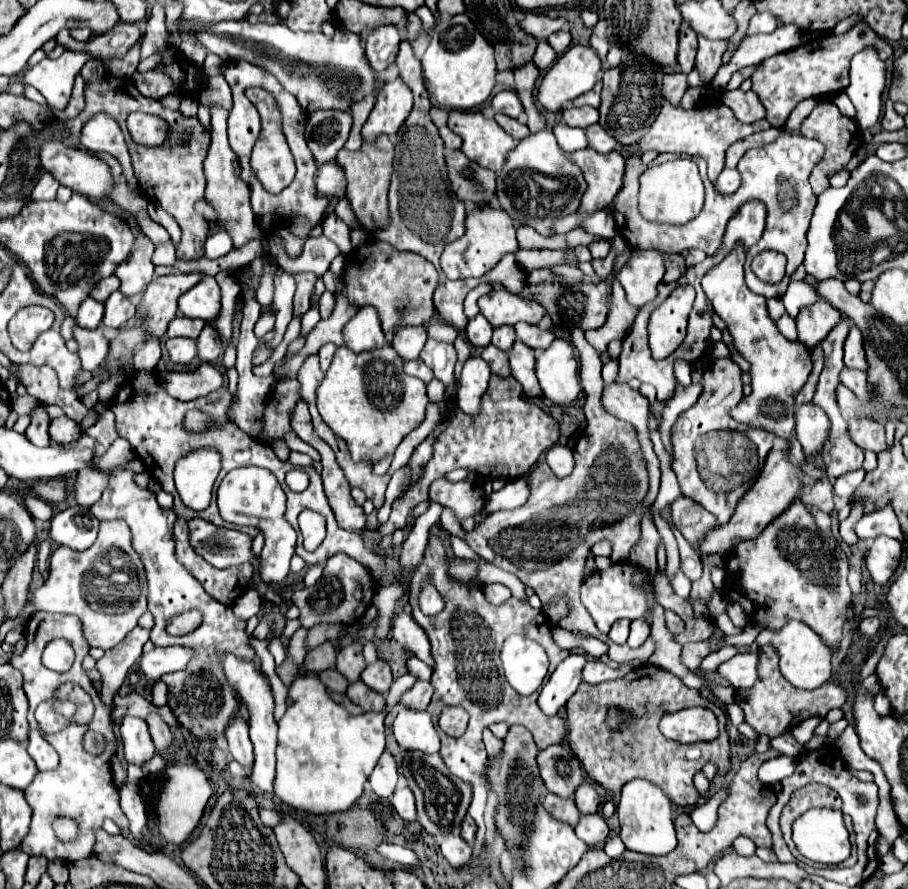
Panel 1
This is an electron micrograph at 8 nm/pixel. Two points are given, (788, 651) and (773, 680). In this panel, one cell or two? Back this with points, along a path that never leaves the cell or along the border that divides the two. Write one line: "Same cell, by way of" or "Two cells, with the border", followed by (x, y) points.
Two cells, with the border (756, 646), (771, 644), (777, 650), (780, 658), (780, 672), (796, 688), (815, 690), (822, 686), (822, 684), (832, 680)

